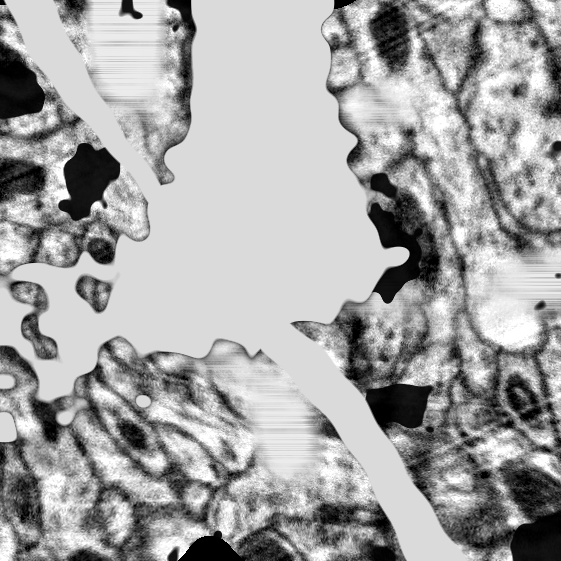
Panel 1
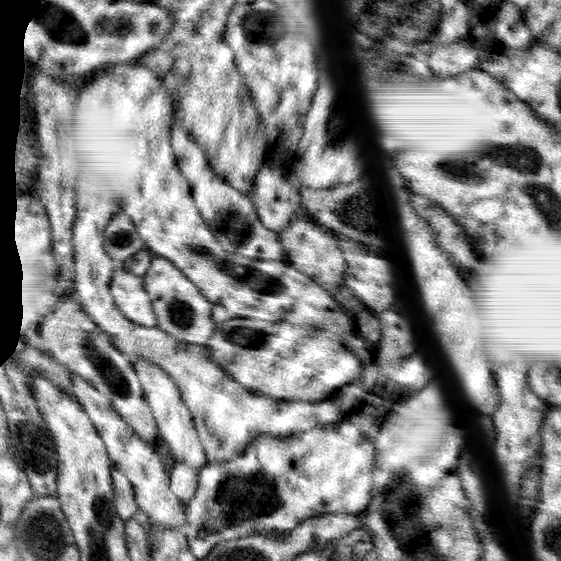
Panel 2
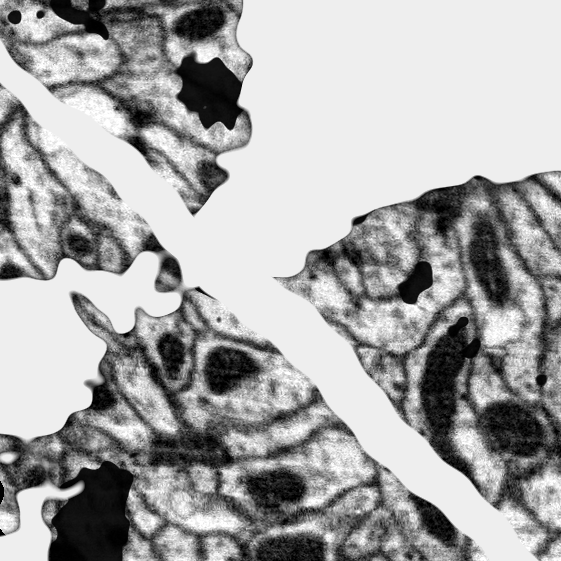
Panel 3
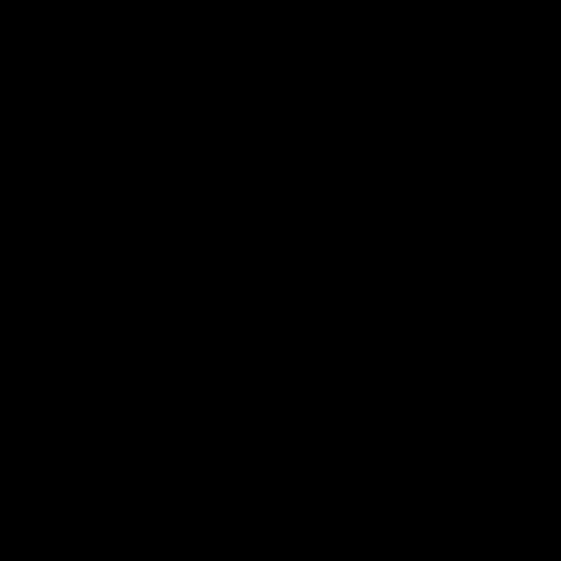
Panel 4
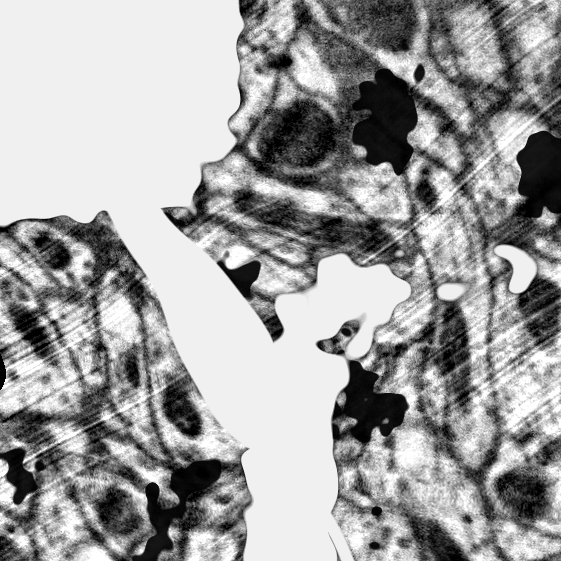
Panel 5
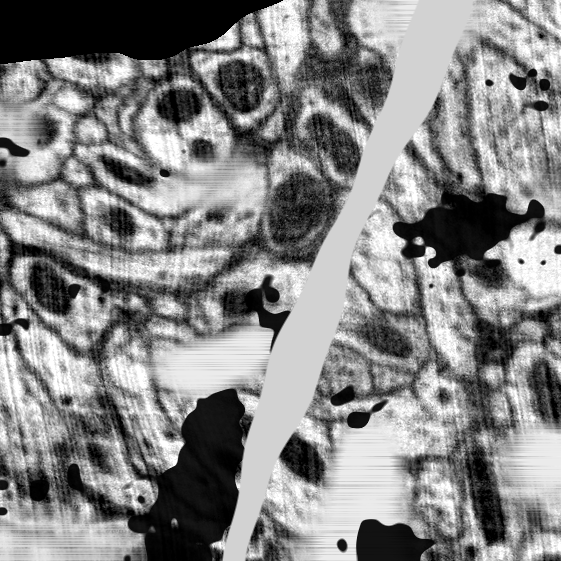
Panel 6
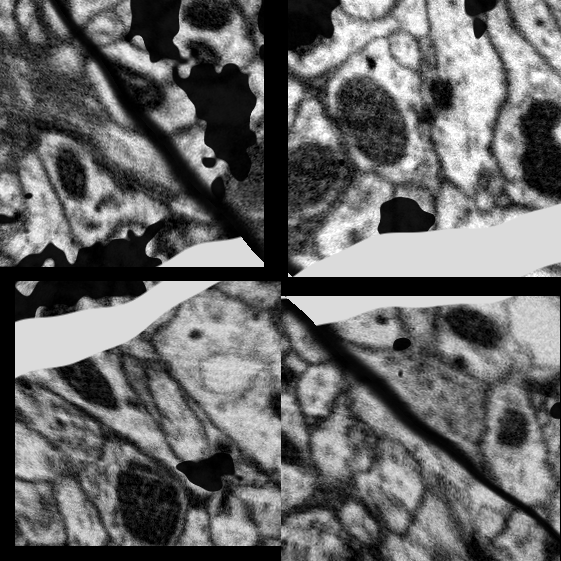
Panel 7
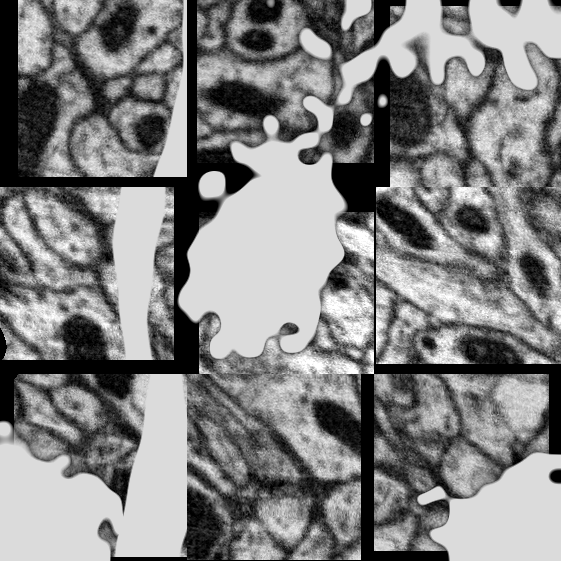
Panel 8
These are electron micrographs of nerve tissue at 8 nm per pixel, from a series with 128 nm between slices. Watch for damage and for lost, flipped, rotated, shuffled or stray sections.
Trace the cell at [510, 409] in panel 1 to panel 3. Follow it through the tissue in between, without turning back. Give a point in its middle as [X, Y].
[559, 298]

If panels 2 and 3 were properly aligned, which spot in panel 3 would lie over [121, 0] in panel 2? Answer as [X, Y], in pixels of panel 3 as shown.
[47, 29]

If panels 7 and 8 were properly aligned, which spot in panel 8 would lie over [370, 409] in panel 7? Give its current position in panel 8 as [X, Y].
[411, 353]

